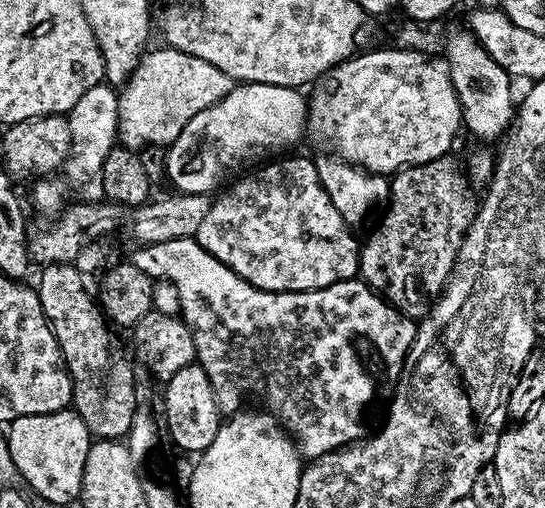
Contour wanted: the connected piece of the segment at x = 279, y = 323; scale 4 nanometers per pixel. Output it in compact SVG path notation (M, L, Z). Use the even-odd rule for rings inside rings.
M197 237L184 240L164 240L164 244L148 244L147 246L135 245L134 251L128 254L128 261L140 272L144 272L152 279L167 278L172 284L176 284L176 292L180 292L182 301L181 317L188 324L192 332L192 340L196 340L197 365L204 368L208 380L214 389L216 404L223 415L233 416L243 409L242 397L259 398L266 402L265 409L278 419L287 434L296 436L296 445L306 460L313 460L331 454L333 450L343 449L351 444L357 444L367 437L366 417L370 414L370 406L374 406L382 397L385 399L391 393L392 387L402 375L402 365L406 363L406 353L414 343L416 322L413 318L407 318L394 306L391 306L381 294L374 293L365 282L361 280L339 280L331 286L325 286L319 290L261 290L253 286L251 282L245 282L232 268L228 268L216 256L207 252Z

